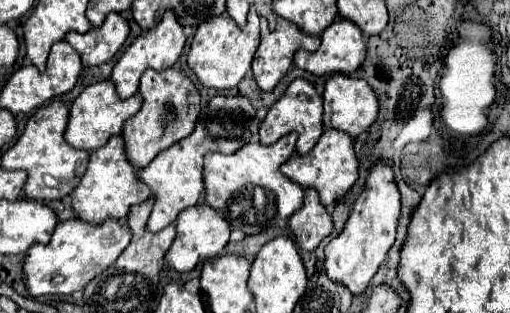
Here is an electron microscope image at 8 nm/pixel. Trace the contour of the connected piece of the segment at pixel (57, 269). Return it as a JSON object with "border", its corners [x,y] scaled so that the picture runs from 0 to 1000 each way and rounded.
{"border":[[[137,700],[114,712],[98,770],[71,776],[55,796],[43,847],[47,911],[59,949],[86,949],[86,942],[137,942],[169,917],[188,872],[208,866],[220,834],[243,802],[243,783],[255,770],[255,738],[243,706],[208,700],[200,719],[173,719],[157,700]]]}

